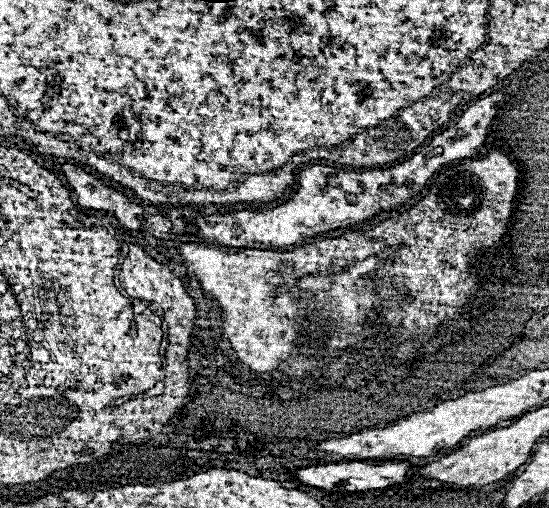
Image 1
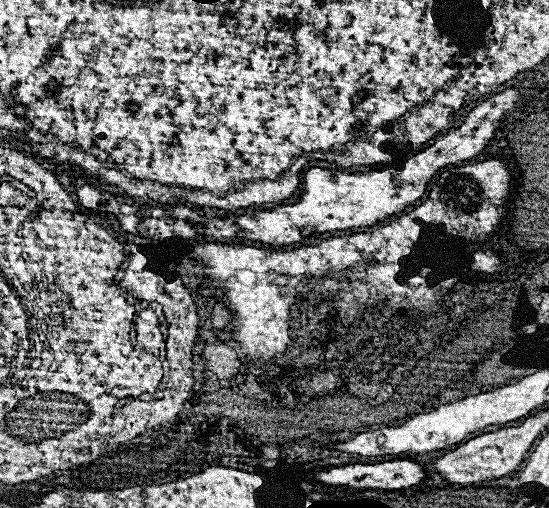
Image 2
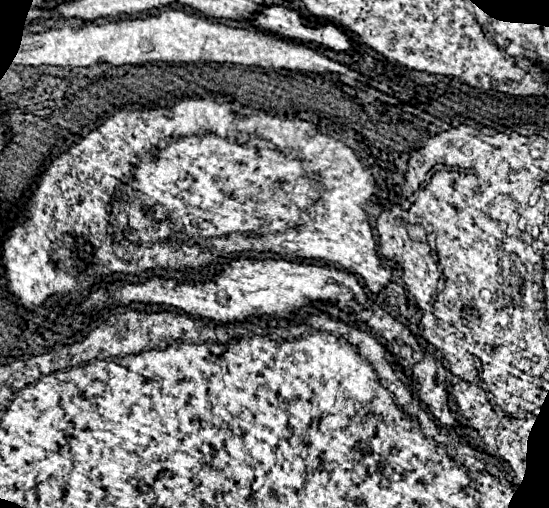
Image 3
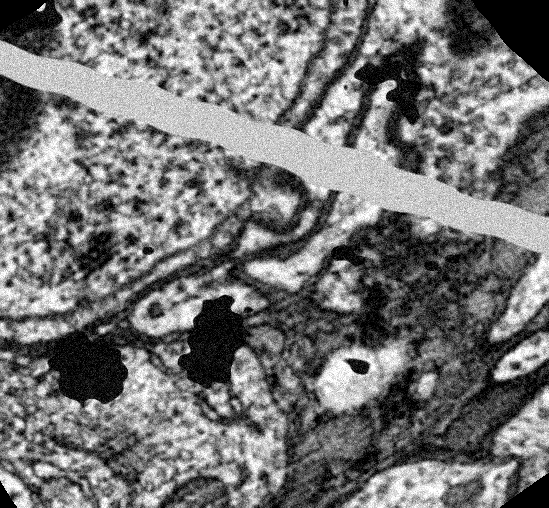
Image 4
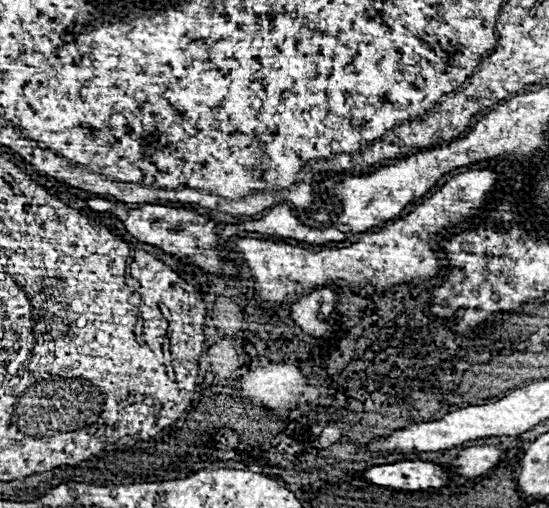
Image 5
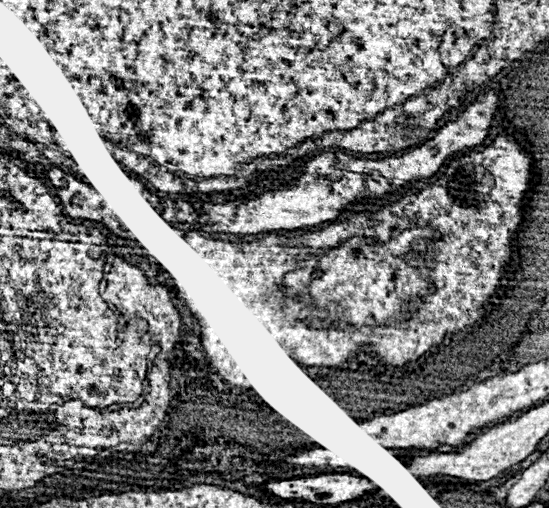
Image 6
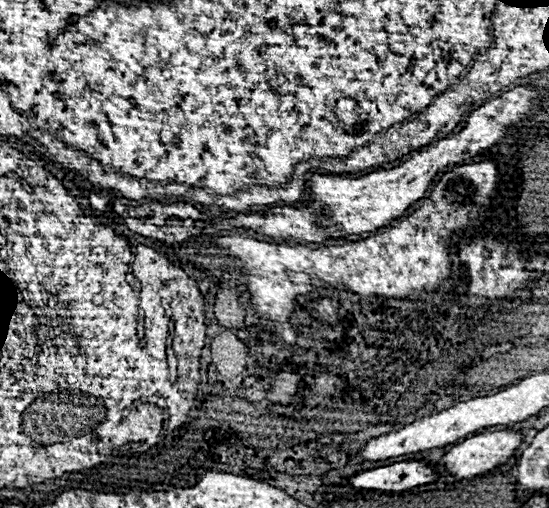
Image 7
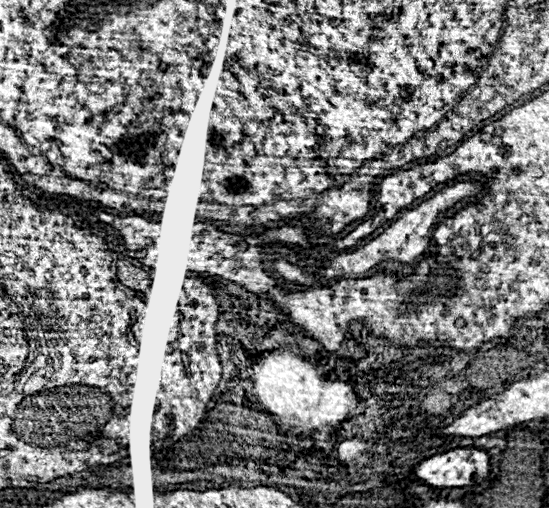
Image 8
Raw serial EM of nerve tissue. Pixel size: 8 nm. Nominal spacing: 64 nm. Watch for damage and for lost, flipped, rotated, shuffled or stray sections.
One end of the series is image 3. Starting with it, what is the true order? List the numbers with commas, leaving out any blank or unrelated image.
3, 6, 1, 2, 7, 5, 4, 8

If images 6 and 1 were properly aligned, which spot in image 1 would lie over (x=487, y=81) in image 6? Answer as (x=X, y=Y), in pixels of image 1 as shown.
(x=477, y=90)

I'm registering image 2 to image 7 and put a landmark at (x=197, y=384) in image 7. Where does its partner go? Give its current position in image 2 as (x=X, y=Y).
(x=193, y=386)

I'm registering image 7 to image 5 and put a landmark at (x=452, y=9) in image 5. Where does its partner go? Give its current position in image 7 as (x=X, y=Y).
(x=450, y=8)

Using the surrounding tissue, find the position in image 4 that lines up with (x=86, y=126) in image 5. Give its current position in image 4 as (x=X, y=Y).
(x=40, y=273)

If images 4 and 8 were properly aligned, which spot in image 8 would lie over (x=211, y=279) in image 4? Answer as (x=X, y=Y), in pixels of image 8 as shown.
(x=228, y=237)

